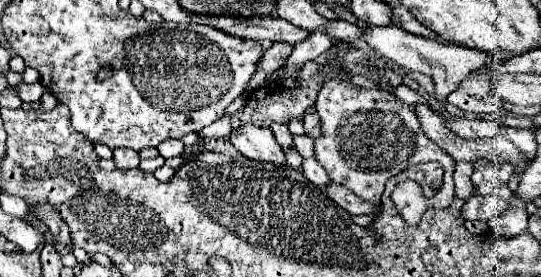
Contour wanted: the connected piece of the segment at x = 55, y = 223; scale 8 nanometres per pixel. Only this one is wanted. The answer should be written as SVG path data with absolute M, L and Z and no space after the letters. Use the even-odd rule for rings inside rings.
M36 204L32 208L34 208L34 216L38 216L40 220L44 220L46 226L50 228L50 232L52 232L52 236L56 240L56 244L54 244L56 252L60 256L64 256L66 248L70 246L70 230L68 230L66 222L62 220L62 216L50 204Z

